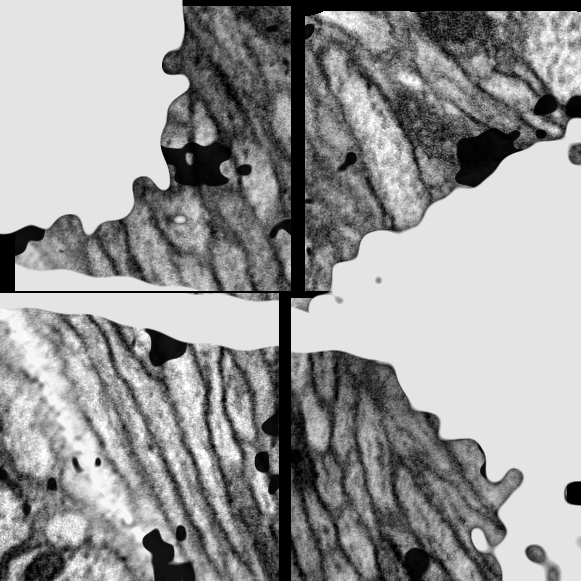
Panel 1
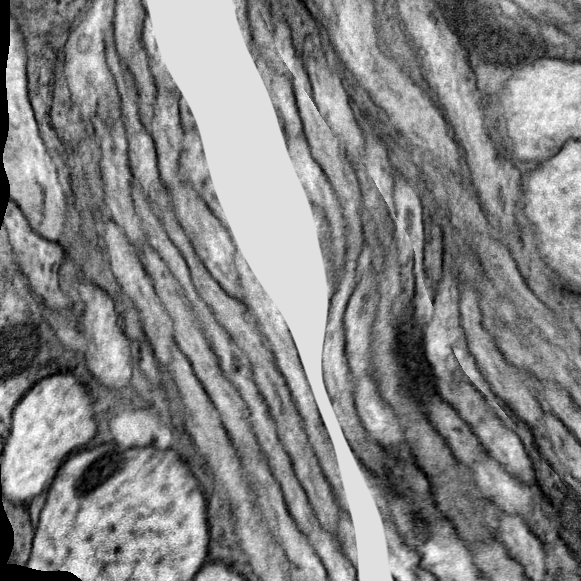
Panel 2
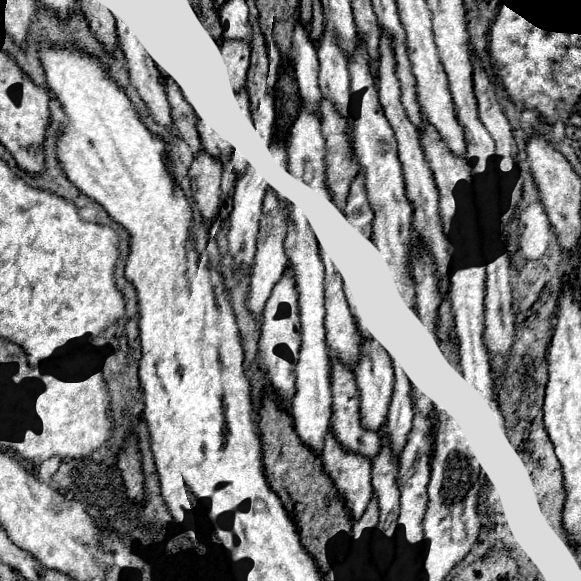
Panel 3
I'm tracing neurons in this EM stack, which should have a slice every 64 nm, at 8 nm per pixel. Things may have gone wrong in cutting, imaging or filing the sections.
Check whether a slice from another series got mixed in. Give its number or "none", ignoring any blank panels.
none

